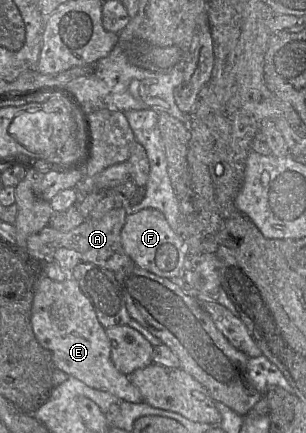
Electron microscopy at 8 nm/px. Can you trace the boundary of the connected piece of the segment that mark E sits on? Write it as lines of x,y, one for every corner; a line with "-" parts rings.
45,260
38,261
40,270
37,277
41,278
32,303
31,325
39,344
51,352
54,367
91,388
116,396
120,401
144,402
143,395
129,377
115,368
106,329
98,321
92,303
78,282
72,277
63,282
48,278
44,272

